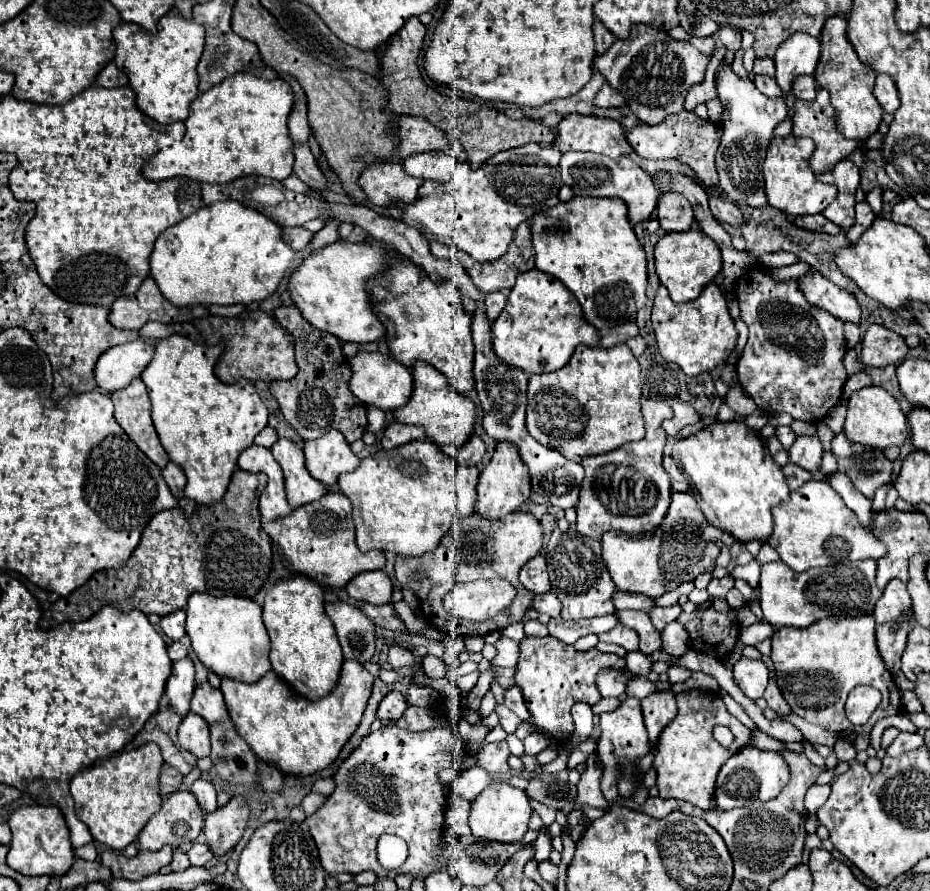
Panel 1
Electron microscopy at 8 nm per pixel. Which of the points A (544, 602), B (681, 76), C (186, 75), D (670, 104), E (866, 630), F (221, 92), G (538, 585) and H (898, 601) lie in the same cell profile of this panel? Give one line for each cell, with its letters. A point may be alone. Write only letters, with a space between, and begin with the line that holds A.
A
B D
C
E
F
G
H

